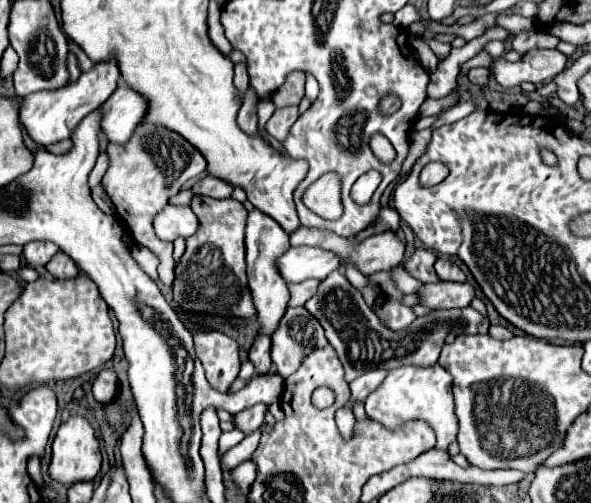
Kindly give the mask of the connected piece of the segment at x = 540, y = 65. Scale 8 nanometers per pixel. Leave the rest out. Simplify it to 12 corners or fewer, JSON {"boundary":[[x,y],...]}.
{"boundary":[[530,49],[520,61],[492,59],[498,85],[512,89],[552,81],[568,57],[558,49]]}

